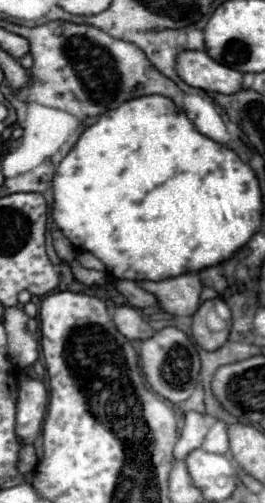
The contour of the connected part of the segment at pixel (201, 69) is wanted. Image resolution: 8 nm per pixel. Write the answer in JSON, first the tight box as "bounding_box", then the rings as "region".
{"bounding_box":[178,50,244,94],"region":[[[186,50],[178,56],[178,76],[194,88],[220,94],[236,94],[244,80],[242,72],[218,64],[202,50]]]}

